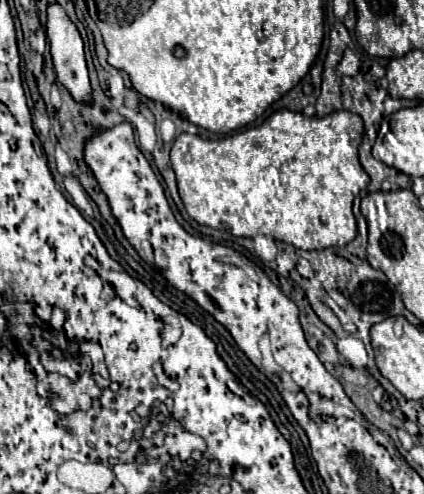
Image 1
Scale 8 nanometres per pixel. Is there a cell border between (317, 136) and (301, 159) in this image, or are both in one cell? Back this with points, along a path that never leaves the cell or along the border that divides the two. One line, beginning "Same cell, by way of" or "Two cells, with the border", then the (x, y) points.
Same cell, by way of (305, 151)

